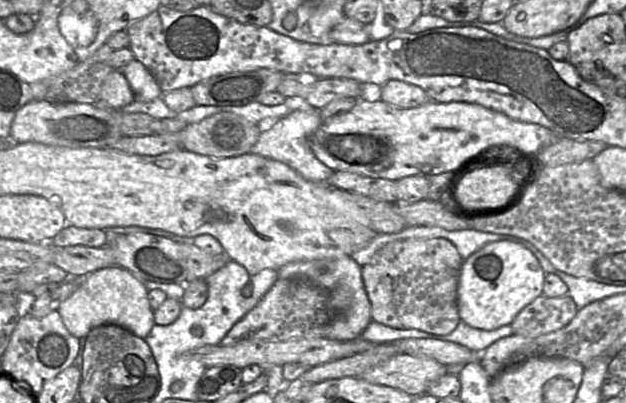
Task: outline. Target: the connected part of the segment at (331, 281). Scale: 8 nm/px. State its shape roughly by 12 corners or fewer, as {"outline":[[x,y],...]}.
{"outline":[[350,256],[289,262],[279,278],[329,297],[324,338],[359,338],[372,321],[361,266]]}

